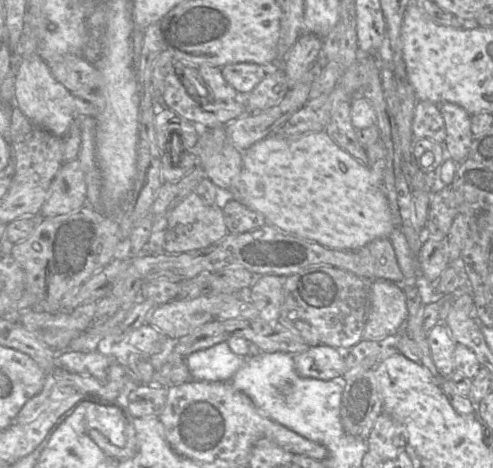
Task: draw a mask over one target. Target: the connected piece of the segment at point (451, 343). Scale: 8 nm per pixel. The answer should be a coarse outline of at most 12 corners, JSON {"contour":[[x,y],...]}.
{"contour":[[439,322],[427,333],[438,373],[455,372],[456,343],[445,324]]}

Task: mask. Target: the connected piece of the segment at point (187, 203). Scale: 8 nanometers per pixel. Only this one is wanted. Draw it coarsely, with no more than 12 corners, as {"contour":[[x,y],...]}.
{"contour":[[195,191],[167,215],[164,252],[207,248],[228,234],[221,203]]}

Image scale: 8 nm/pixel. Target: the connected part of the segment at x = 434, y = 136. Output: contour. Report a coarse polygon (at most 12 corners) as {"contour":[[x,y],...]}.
{"contour":[[417,101],[412,120],[415,139],[441,145],[449,159],[446,129],[438,105]]}

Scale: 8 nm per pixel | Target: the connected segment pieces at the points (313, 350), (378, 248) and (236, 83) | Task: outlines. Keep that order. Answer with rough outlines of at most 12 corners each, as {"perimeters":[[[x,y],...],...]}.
{"perimeters":[[[326,345],[293,355],[301,377],[343,380],[343,353]],[[389,238],[354,253],[359,277],[403,281]],[[252,62],[223,66],[221,72],[240,96],[267,75]]]}

